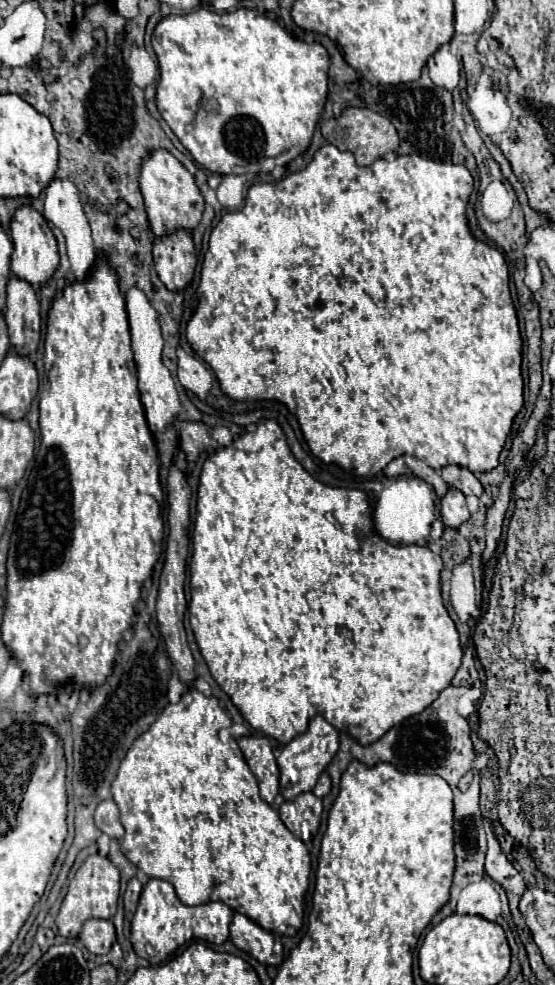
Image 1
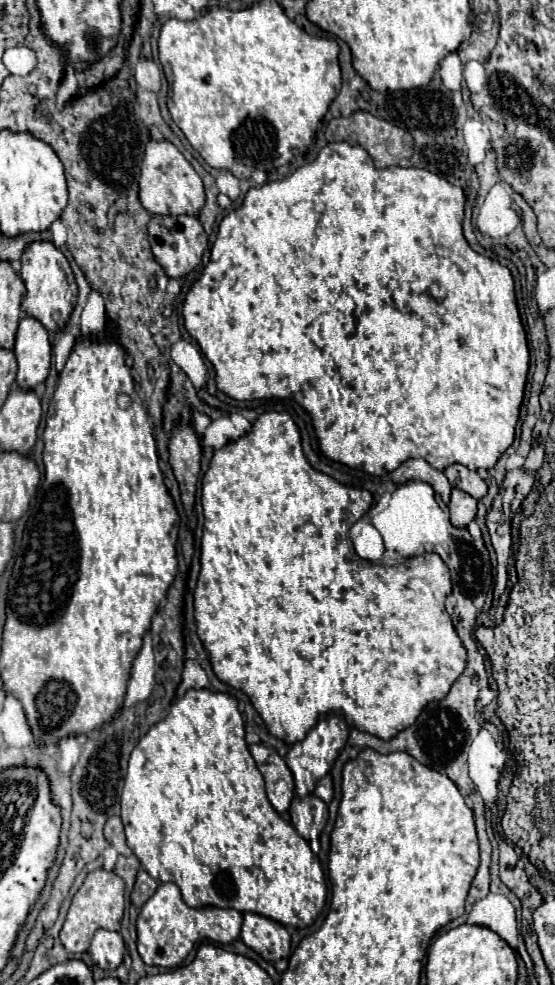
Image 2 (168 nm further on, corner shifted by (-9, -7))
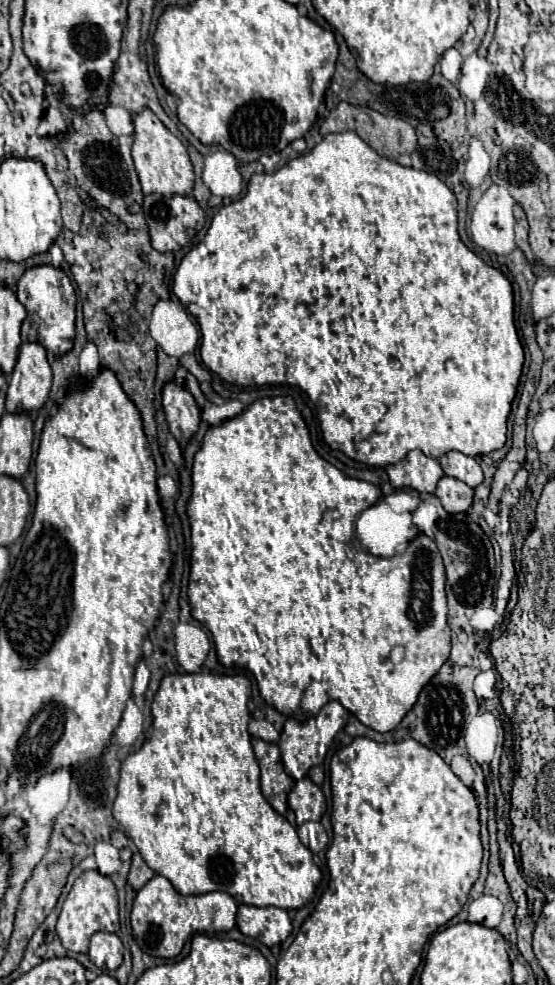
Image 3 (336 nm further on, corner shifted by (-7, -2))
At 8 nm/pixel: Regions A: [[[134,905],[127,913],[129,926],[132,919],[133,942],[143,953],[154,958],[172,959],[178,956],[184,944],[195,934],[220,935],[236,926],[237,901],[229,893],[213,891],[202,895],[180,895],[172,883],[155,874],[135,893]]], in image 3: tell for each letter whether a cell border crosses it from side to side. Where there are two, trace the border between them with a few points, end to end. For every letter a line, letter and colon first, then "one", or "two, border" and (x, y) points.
A: one

